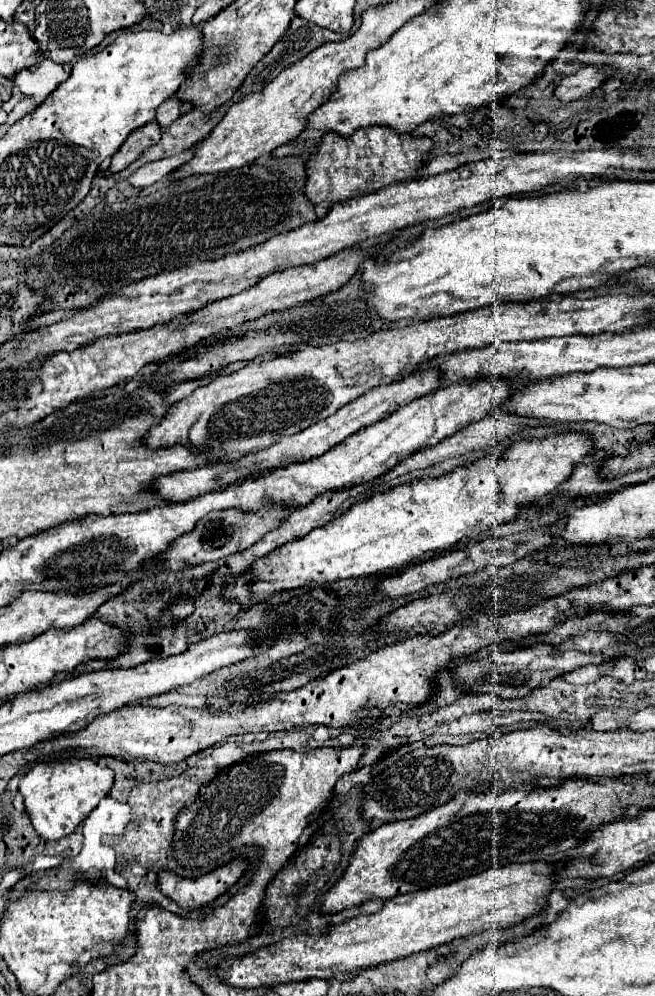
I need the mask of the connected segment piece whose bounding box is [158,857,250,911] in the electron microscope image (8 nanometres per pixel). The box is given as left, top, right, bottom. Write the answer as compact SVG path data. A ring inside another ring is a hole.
M236 857L226 865L192 879L182 879L170 871L160 871L158 887L184 911L192 911L206 907L220 895L224 895L244 875L248 865L250 861L246 857Z

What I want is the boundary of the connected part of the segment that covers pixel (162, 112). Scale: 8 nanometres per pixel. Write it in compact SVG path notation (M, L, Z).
M172 97L172 99L164 101L164 105L160 105L160 109L156 111L156 123L158 123L162 129L166 129L166 127L172 125L180 115L182 115L182 103Z

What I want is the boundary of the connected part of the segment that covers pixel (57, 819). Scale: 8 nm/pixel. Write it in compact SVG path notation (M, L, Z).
M68 759L68 761L52 761L52 763L36 763L20 781L20 793L24 795L26 813L36 829L36 833L44 839L62 839L70 835L102 797L106 797L112 789L114 773L108 767L100 767L92 759Z

